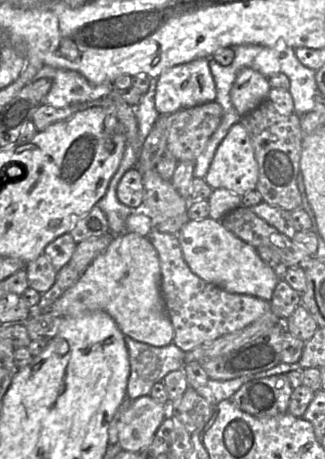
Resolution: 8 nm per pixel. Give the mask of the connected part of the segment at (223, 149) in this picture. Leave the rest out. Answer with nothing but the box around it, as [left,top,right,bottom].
[203,121,258,196]

